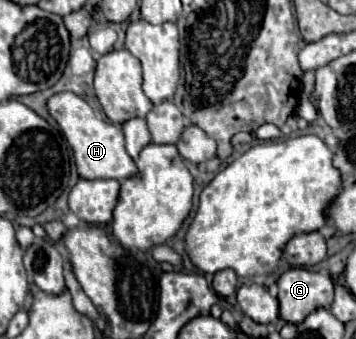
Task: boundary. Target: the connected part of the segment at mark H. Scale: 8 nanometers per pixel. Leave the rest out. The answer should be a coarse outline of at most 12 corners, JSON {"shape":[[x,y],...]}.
{"shape":[[56,93],[50,115],[84,179],[138,173],[122,129],[74,93]]}

